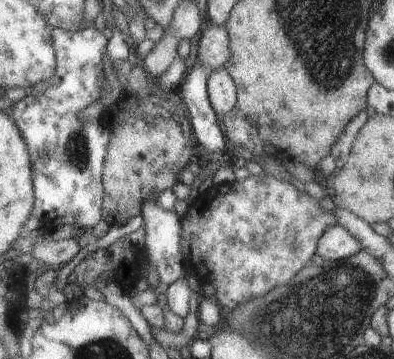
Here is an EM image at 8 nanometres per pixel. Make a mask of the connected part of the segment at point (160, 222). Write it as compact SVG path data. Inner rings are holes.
M148 195L142 203L143 227L145 228L145 246L147 260L152 263L154 272L158 275L160 282L172 285L184 276L186 272L184 263L184 251L182 251L182 219L173 210L168 211L166 207L160 205L158 197Z

